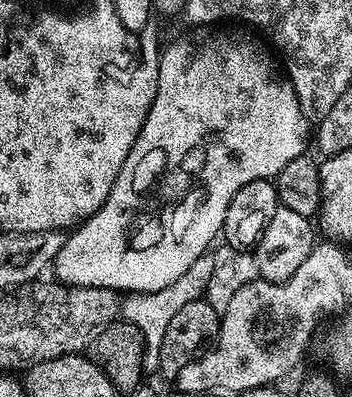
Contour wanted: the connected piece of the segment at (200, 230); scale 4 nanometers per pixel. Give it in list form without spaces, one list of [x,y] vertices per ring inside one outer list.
[[[202,32],[199,38],[182,38],[159,53],[156,100],[152,100],[152,108],[140,128],[140,136],[136,136],[136,144],[132,144],[132,152],[128,152],[128,160],[124,160],[124,168],[120,168],[120,176],[116,176],[116,184],[112,184],[108,200],[104,200],[102,207],[67,237],[66,243],[54,257],[53,277],[62,285],[95,286],[130,294],[155,294],[176,284],[176,280],[180,280],[180,276],[184,276],[184,272],[188,272],[188,268],[192,268],[192,264],[196,264],[196,260],[200,260],[215,245],[214,237],[217,239],[221,235],[224,216],[228,212],[228,204],[232,204],[232,196],[236,196],[244,184],[252,184],[252,180],[277,179],[286,165],[307,153],[306,145],[312,142],[312,123],[304,116],[290,79],[280,73],[275,59],[273,62],[256,43],[246,38],[210,33],[214,32]]]

